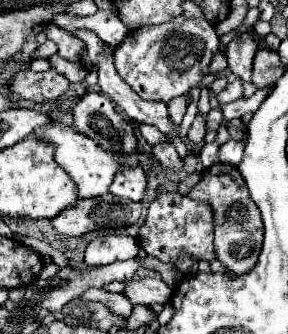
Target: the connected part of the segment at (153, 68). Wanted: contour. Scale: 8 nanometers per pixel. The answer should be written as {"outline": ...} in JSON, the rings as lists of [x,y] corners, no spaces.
{"outline":[[[177,16],[171,22],[159,24],[159,26],[141,26],[125,36],[125,40],[117,46],[117,62],[115,68],[119,76],[143,98],[143,100],[159,100],[159,102],[169,102],[185,92],[189,92],[193,86],[201,82],[203,76],[209,74],[209,66],[213,60],[213,54],[219,50],[219,36],[215,28],[205,20],[205,18],[183,18]]]}

